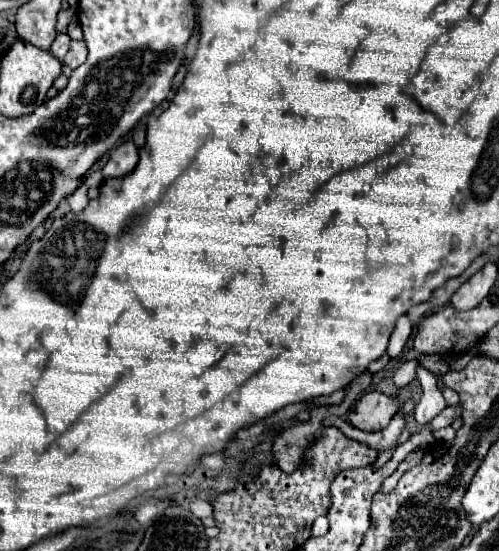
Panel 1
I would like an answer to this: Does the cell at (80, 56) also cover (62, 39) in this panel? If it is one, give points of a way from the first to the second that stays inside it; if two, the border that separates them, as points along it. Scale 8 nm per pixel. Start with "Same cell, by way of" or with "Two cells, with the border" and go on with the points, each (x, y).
Two cells, with the border (62, 61), (65, 59), (65, 56), (67, 55), (72, 39)

